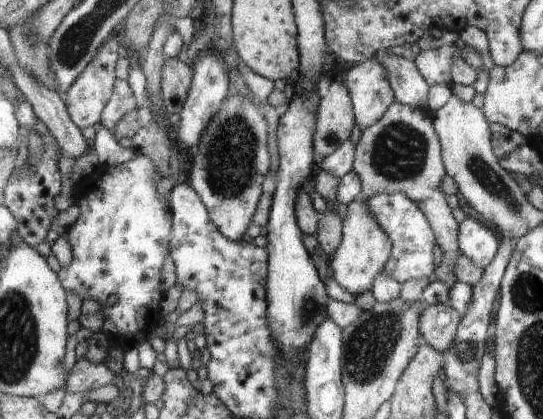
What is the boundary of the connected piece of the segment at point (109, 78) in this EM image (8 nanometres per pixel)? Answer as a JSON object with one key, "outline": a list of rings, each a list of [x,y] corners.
{"outline":[[[117,38],[110,40],[102,46],[100,54],[91,61],[88,68],[80,75],[80,78],[74,82],[74,86],[65,97],[68,105],[68,112],[72,116],[72,120],[78,124],[81,129],[92,127],[97,128],[103,119],[104,111],[109,106],[110,100],[113,99],[114,90],[117,87],[118,74],[116,74],[116,66],[120,60],[120,46],[121,43]]]}

